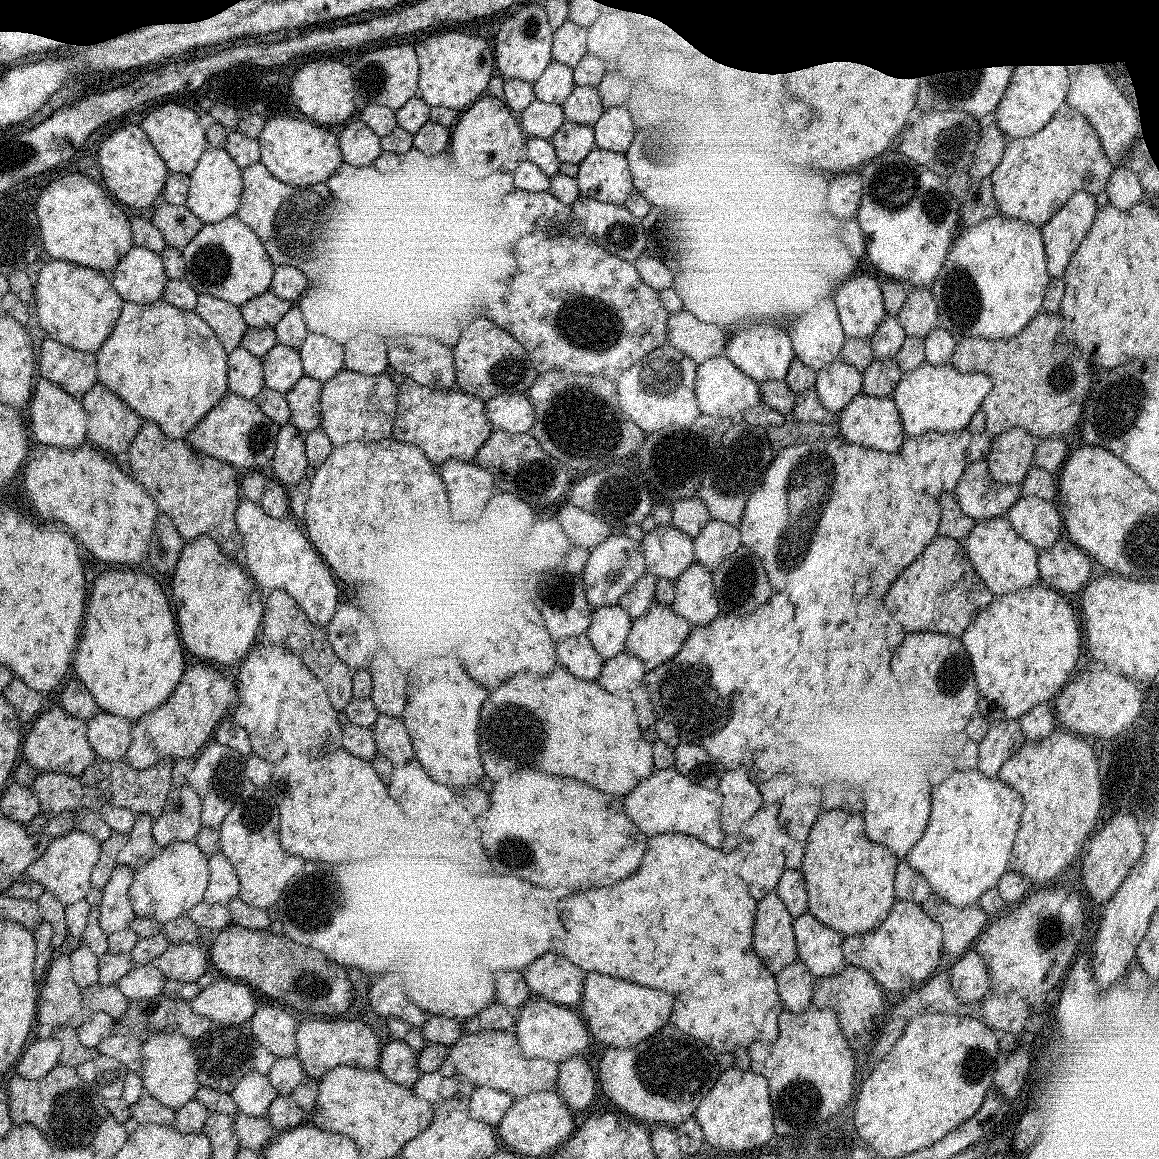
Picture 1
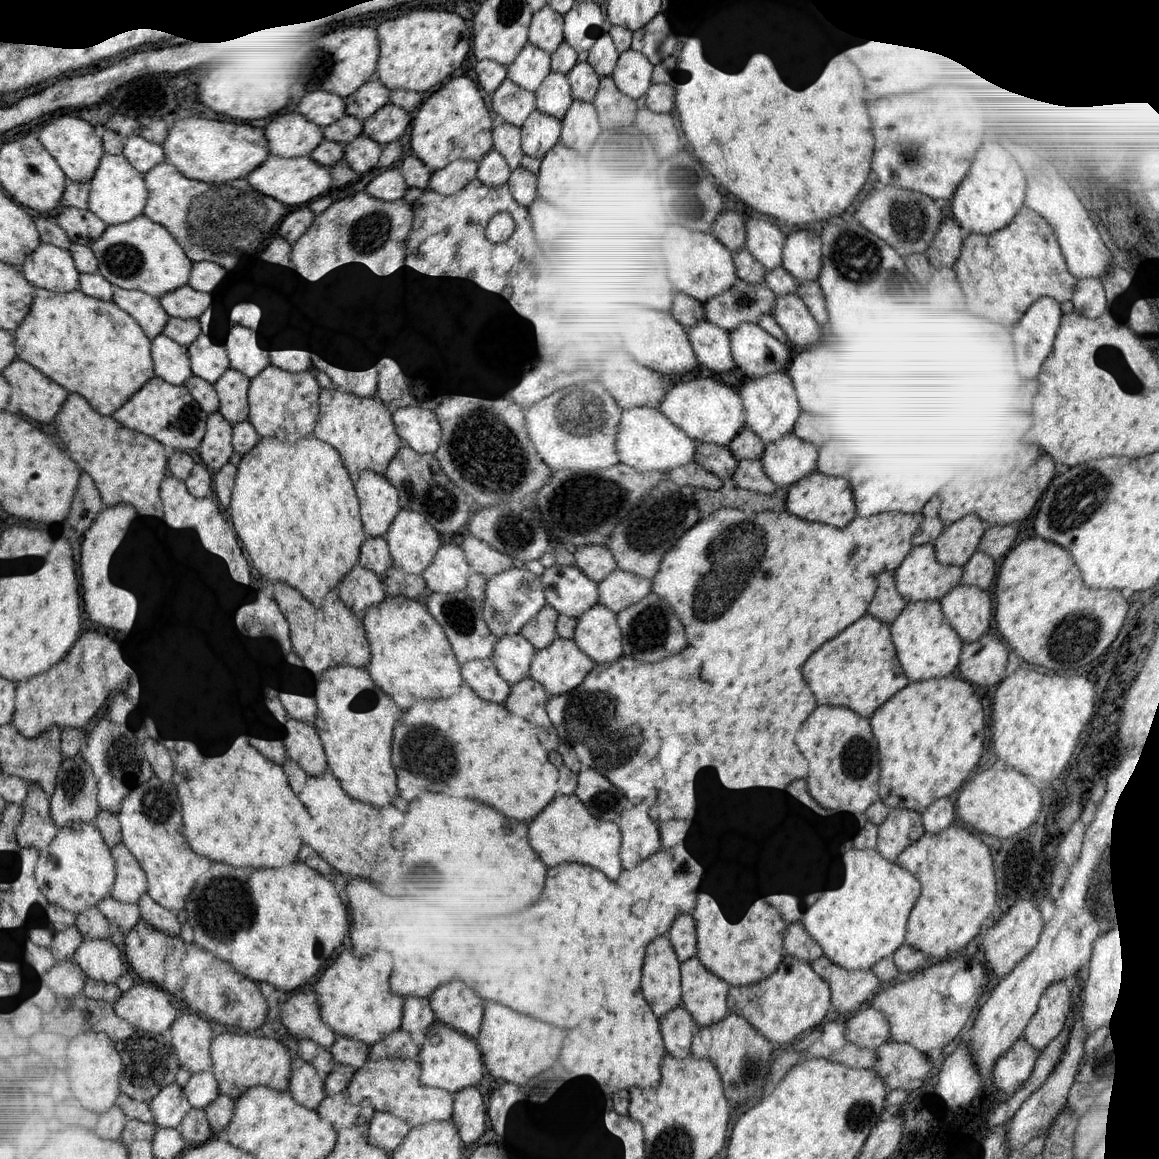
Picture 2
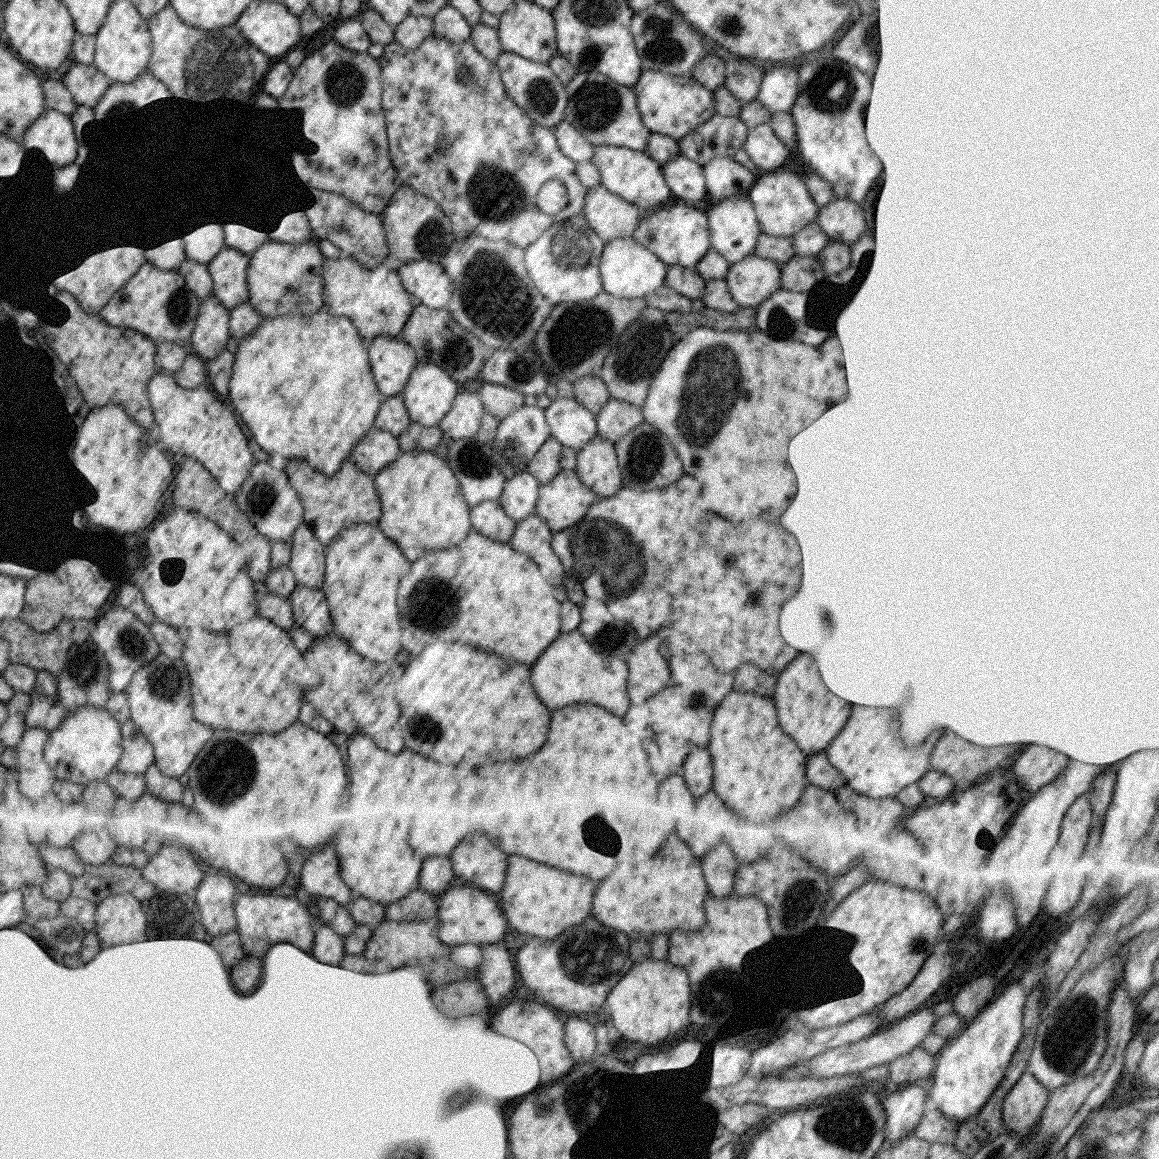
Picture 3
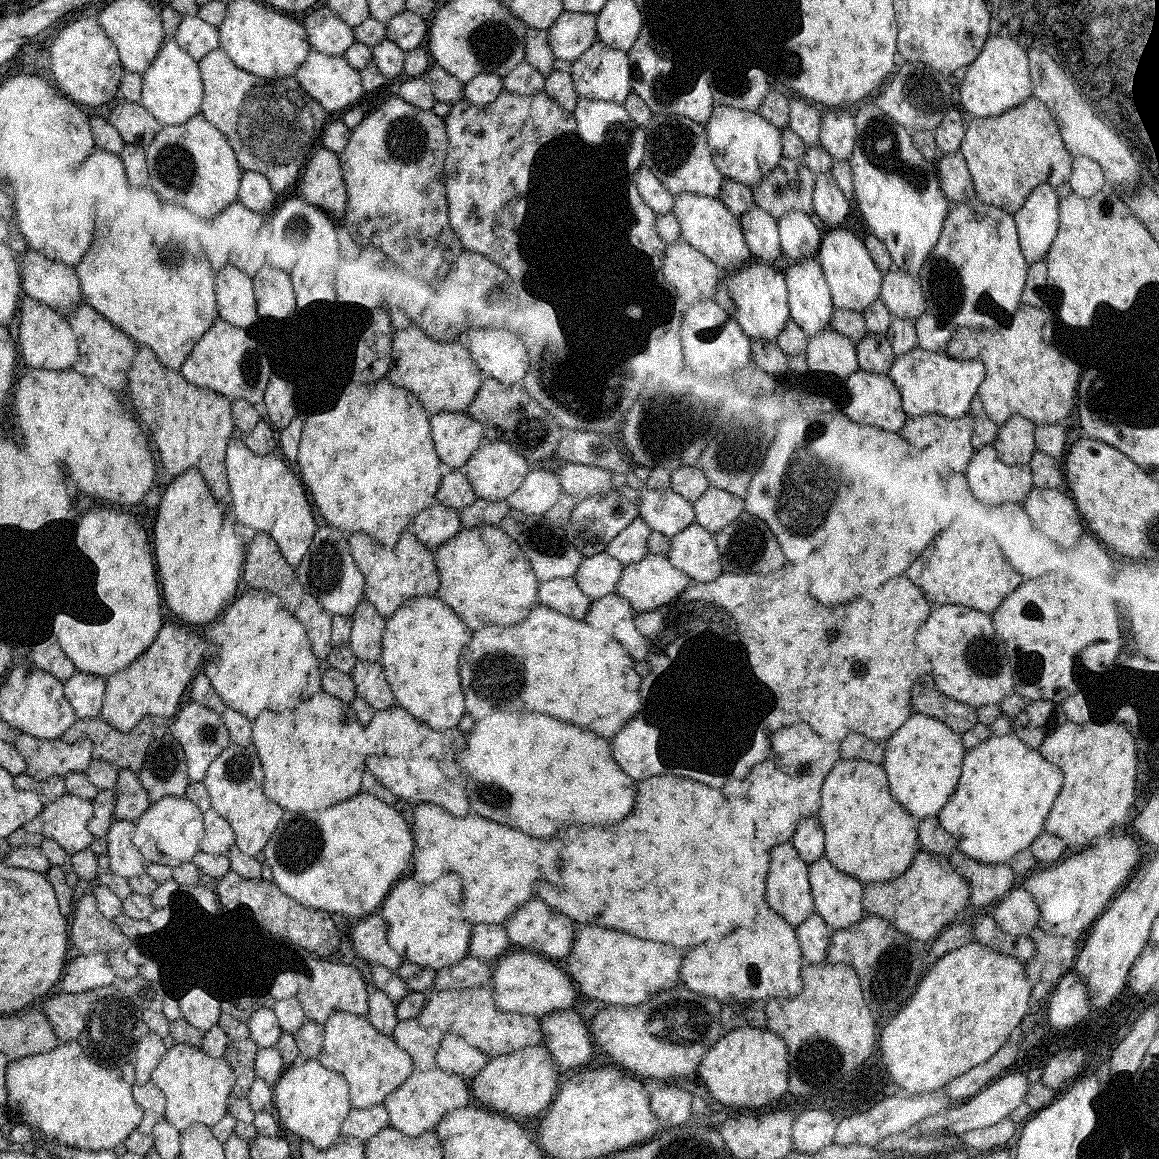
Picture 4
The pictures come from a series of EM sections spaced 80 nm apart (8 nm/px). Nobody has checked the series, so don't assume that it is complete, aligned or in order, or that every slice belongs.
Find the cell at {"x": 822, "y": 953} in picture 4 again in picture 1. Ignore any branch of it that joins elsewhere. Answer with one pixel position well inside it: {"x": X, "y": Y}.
{"x": 796, "y": 984}

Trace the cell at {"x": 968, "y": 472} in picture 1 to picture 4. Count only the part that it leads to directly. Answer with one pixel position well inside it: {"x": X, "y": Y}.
{"x": 991, "y": 480}

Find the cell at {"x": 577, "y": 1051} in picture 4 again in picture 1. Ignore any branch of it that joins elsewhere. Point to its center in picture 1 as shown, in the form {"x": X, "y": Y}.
{"x": 577, "y": 1088}

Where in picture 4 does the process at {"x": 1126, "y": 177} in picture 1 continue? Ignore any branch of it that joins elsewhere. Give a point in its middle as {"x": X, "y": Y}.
{"x": 1087, "y": 177}

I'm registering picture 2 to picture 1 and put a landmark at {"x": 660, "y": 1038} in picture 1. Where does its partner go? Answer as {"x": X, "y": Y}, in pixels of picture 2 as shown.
{"x": 544, "y": 1072}

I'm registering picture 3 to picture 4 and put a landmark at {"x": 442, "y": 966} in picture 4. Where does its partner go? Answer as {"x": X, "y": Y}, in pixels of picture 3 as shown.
{"x": 394, "y": 902}

